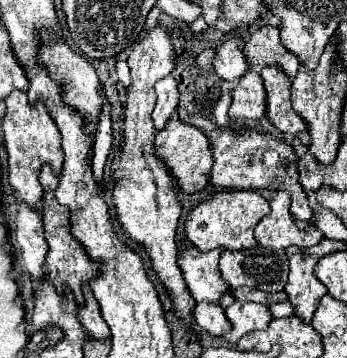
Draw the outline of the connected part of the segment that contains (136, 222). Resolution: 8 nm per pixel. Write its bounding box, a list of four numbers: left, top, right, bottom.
[111,26,195,326]

